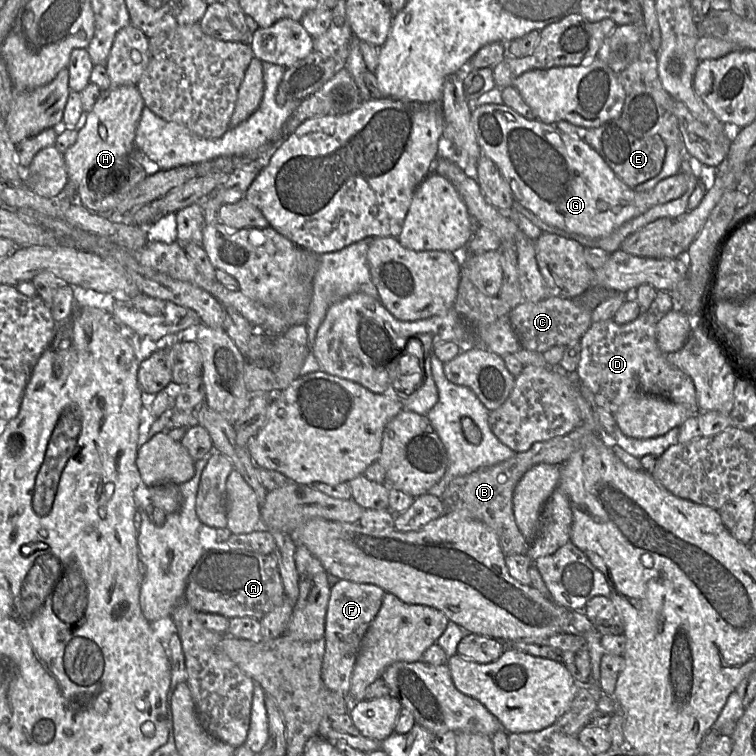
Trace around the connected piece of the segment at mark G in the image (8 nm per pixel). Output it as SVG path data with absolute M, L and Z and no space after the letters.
M485 104L478 106L471 110L471 122L473 125L473 129L477 138L477 142L481 148L482 155L485 155L489 159L491 159L494 164L499 169L501 175L507 182L511 193L513 195L514 201L520 203L523 207L530 210L536 216L538 216L542 221L547 223L548 225L557 227L567 233L579 234L587 238L598 239L601 237L605 237L612 233L615 229L621 226L623 223L645 213L651 207L666 203L670 200L676 199L681 196L687 189L688 185L688 176L695 176L699 178L701 175L705 174L705 167L702 166L697 159L694 157L690 157L688 162L690 163L691 168L693 169L692 175L686 175L684 173L678 172L668 178L665 178L658 182L655 187L646 192L637 192L633 188L628 187L607 165L604 159L586 142L581 139L566 134L559 130L555 124L546 124L537 119L525 119L513 109L509 108L504 104Z

